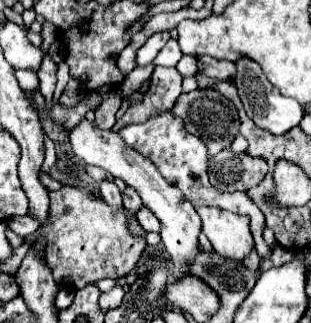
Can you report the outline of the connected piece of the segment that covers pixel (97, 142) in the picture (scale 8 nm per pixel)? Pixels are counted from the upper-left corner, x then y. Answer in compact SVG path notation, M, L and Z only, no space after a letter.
M82 119L78 127L70 131L70 145L74 155L86 163L86 165L98 165L116 179L122 179L128 187L132 187L142 203L158 217L160 221L160 237L170 253L172 259L172 277L180 279L188 275L188 267L192 263L192 257L196 257L196 245L200 235L200 217L196 215L196 209L192 203L186 201L186 197L178 191L178 187L170 185L154 167L154 163L146 157L142 157L138 151L128 147L120 135L114 135L112 131L100 131L94 127L94 121Z

